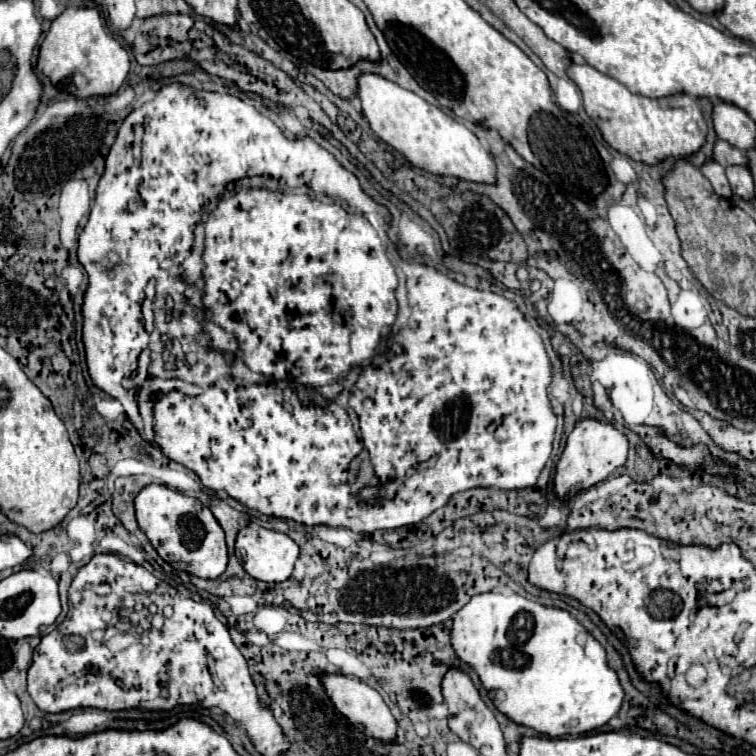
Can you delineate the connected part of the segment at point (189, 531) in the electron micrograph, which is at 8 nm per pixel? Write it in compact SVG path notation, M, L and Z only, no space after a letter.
M149 484L135 496L135 516L157 554L175 570L185 570L199 578L219 578L227 568L225 536L211 514L197 498L185 496L163 484Z

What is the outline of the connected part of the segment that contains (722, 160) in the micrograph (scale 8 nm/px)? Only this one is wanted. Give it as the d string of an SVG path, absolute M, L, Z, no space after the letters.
M717 140L713 146L713 160L717 160L721 166L731 166L731 164L747 164L745 152L737 150L725 140Z

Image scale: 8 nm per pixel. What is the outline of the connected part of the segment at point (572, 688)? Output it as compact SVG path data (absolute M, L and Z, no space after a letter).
M477 594L453 618L453 648L481 678L497 710L527 728L551 738L579 736L605 726L621 710L625 692L617 672L607 662L605 648L567 610L543 606L519 594Z

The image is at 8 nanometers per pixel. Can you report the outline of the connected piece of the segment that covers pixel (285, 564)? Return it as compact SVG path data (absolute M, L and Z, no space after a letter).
M257 524L245 526L237 534L235 550L239 554L243 554L243 568L247 570L247 574L251 578L263 580L263 582L283 582L283 580L287 580L291 576L291 572L293 572L295 560L299 558L299 546L287 534L261 528Z

